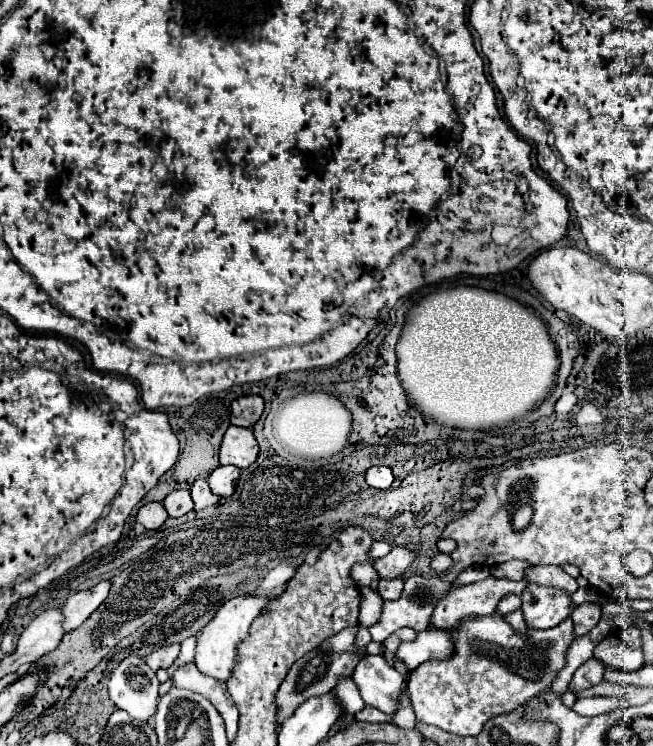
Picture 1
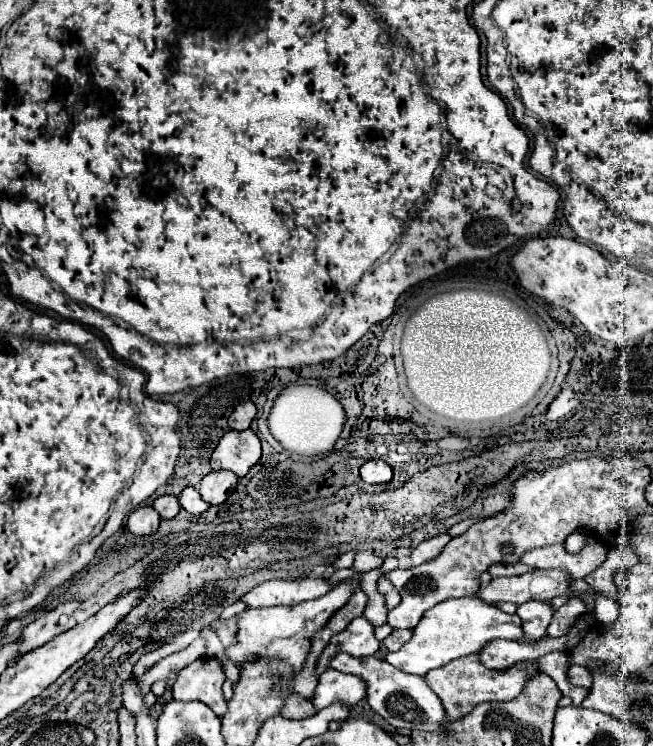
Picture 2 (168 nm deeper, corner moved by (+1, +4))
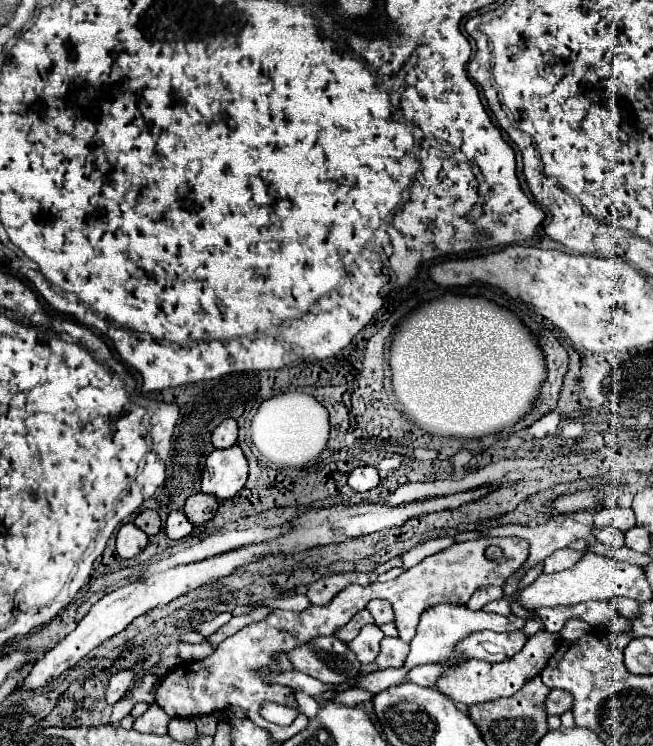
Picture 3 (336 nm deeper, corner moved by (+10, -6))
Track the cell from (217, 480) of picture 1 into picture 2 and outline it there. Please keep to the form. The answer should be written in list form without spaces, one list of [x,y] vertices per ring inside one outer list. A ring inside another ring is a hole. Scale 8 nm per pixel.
[[[213,470],[201,480],[199,492],[209,504],[215,506],[215,504],[223,504],[229,498],[229,494],[235,490],[235,486],[237,486],[237,476],[233,476],[233,472]]]

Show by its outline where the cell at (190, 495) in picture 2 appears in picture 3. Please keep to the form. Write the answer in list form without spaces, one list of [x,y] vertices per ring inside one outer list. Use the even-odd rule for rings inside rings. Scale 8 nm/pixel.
[[[170,512],[168,520],[166,520],[166,534],[170,540],[180,540],[184,536],[188,536],[194,530],[194,526],[188,522],[186,514],[182,512]]]

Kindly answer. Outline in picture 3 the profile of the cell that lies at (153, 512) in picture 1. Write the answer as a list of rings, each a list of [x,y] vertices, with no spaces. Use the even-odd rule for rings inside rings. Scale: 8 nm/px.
[[[124,524],[116,534],[116,552],[120,558],[134,558],[148,544],[148,536],[134,524]]]

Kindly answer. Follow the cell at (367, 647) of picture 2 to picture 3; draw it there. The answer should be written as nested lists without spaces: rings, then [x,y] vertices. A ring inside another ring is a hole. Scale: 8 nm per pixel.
[[[370,624],[370,626],[364,626],[360,630],[360,634],[352,642],[348,642],[348,646],[352,646],[352,650],[356,652],[356,656],[362,664],[370,664],[376,660],[376,656],[380,652],[382,638],[384,638],[384,634],[378,630],[378,626]]]

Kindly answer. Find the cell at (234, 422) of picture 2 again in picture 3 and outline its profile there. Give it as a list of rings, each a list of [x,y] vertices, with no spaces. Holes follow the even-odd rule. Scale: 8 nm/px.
[[[228,418],[212,432],[212,446],[214,448],[230,448],[236,444],[238,438],[238,424]]]

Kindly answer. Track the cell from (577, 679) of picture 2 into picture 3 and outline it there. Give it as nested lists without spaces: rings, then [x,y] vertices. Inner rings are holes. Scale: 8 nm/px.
[[[552,690],[544,702],[546,716],[562,716],[566,710],[572,708],[572,702],[574,698],[566,690]]]

